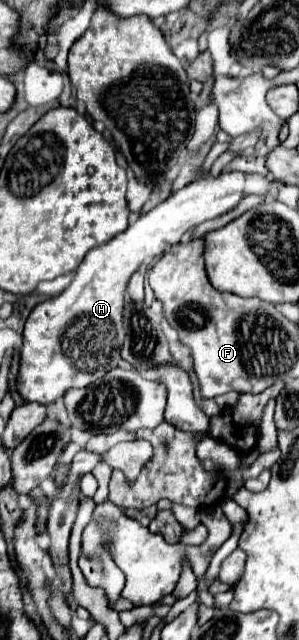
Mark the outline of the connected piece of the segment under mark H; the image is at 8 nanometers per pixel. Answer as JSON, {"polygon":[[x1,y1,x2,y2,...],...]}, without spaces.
{"polygon":[[240,171,220,173,218,177,206,175,172,193,152,211,140,215,124,233,94,247,76,269,76,277,68,289,32,309,24,327,18,393,26,401,48,405,62,397,66,389,92,385,106,371,118,367,120,347,124,341,122,305,126,283,140,263,146,257,162,255,192,227,232,211,248,195,258,195,262,199,278,197,282,185,282,181,270,183,264,175,248,175]]}

